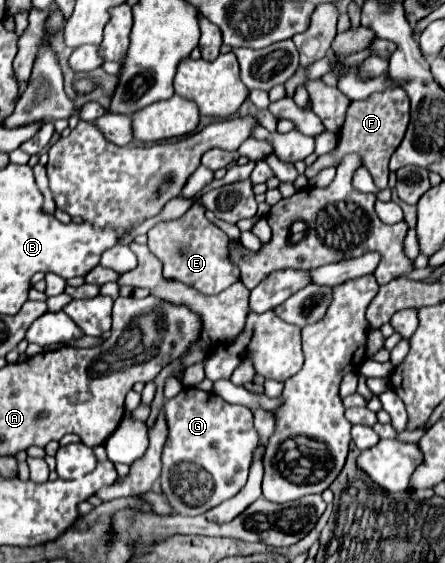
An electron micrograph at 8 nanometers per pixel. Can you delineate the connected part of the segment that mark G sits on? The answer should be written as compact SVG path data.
M183 388L175 398L167 400L163 410L169 434L161 456L161 490L171 508L183 516L197 516L235 496L247 482L251 452L259 444L251 424L251 410L195 388Z

